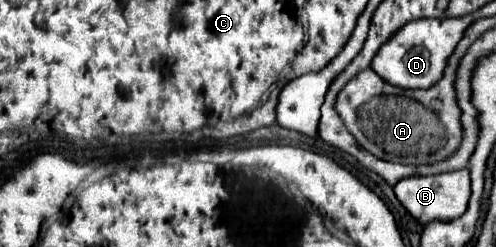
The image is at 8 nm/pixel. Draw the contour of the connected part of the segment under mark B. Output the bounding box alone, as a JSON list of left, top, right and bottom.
[395,168,471,224]

